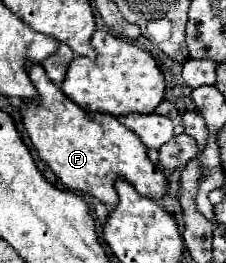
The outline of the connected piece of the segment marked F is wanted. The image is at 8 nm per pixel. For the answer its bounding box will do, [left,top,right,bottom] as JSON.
[20,63,166,207]

